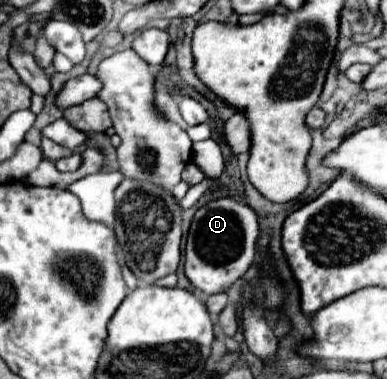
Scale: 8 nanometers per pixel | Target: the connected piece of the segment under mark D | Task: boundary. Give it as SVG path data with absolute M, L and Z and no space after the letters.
M218 199L200 207L192 219L184 275L188 281L200 289L204 295L214 295L228 291L234 281L238 281L254 261L254 245L258 239L256 213L234 199Z

